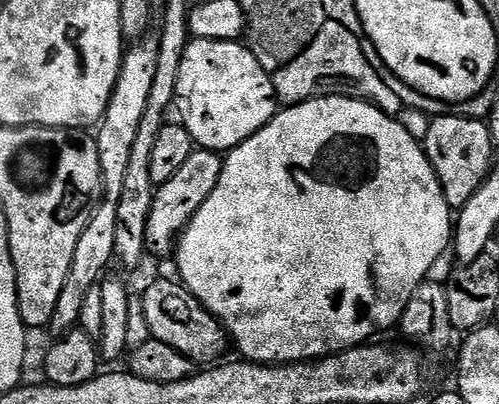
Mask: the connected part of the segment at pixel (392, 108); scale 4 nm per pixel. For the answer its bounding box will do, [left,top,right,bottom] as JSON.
[273,20,404,116]

